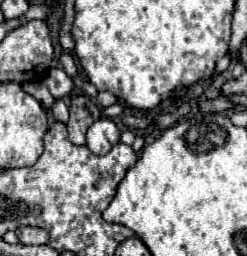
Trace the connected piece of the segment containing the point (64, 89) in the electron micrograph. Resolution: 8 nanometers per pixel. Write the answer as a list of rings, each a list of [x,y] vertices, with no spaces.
[[[51,67],[47,71],[43,83],[47,85],[47,89],[51,91],[51,95],[55,99],[65,99],[73,91],[73,79],[63,69],[59,69],[59,67]]]

